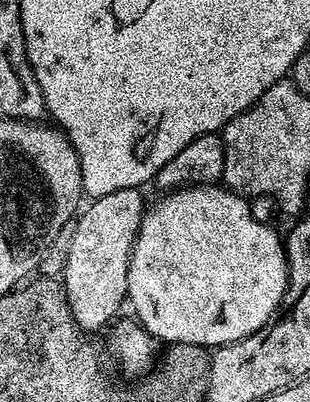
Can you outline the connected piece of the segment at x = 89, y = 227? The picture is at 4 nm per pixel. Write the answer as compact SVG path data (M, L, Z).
M122 188L118 192L110 192L110 196L93 199L75 221L66 268L60 278L67 294L66 302L70 304L70 314L74 316L76 326L86 334L96 332L105 325L106 328L115 319L114 314L121 302L123 304L127 299L129 256L132 255L133 242L146 209L146 201L140 193L139 189Z

